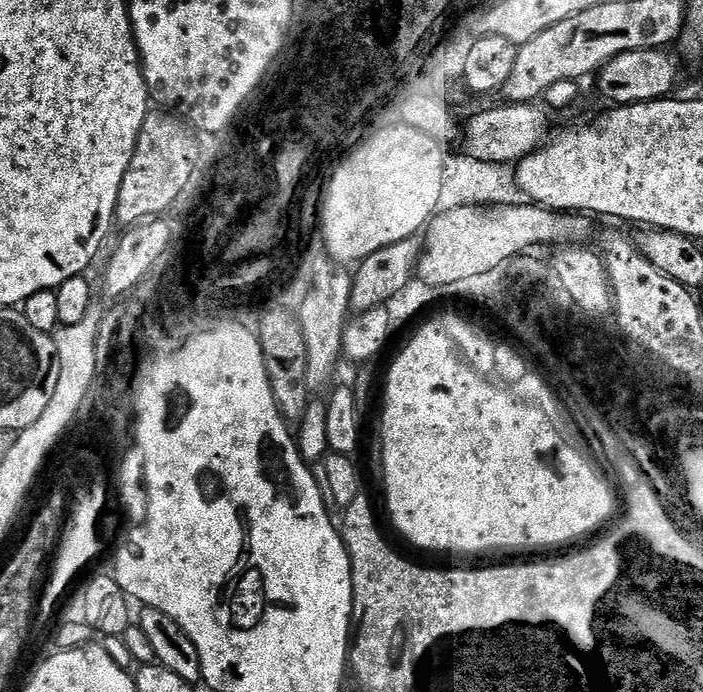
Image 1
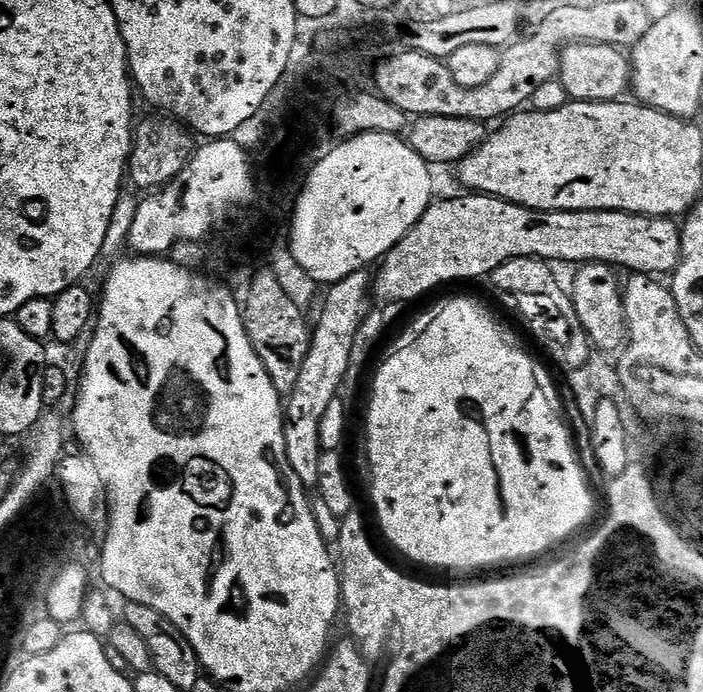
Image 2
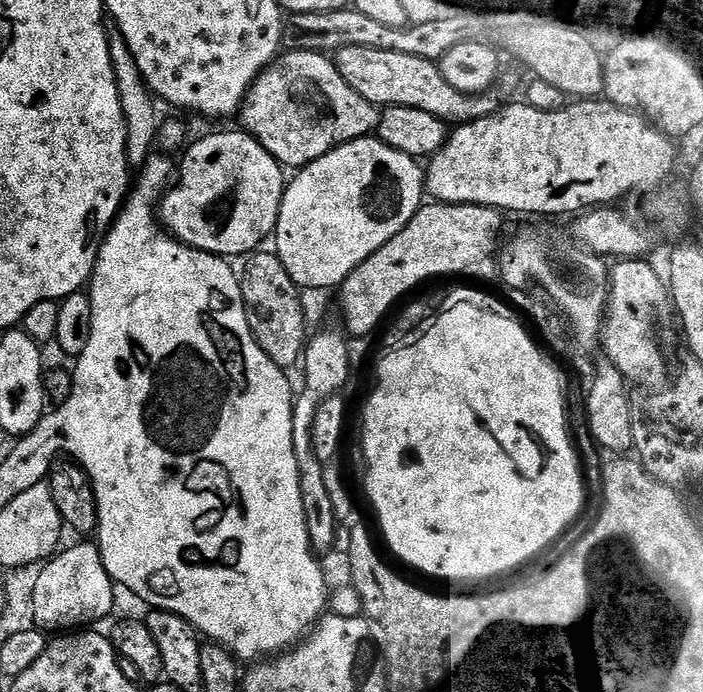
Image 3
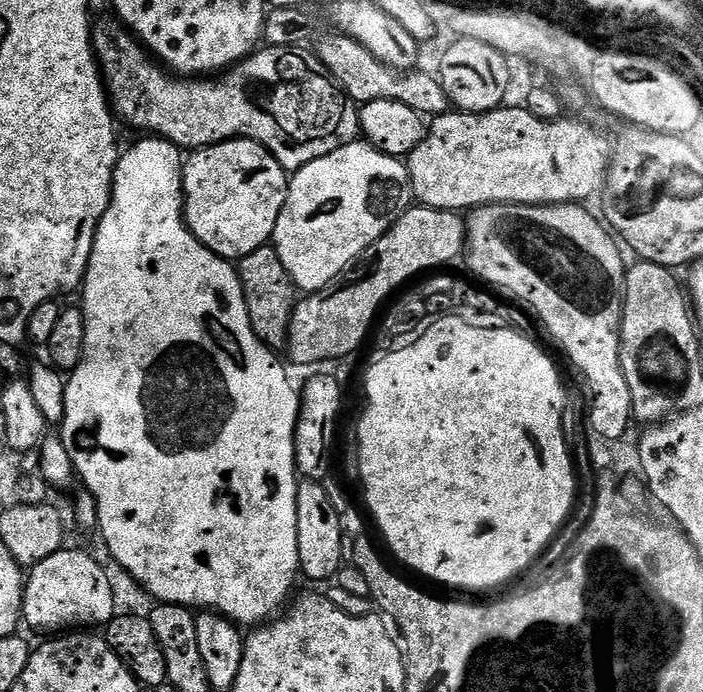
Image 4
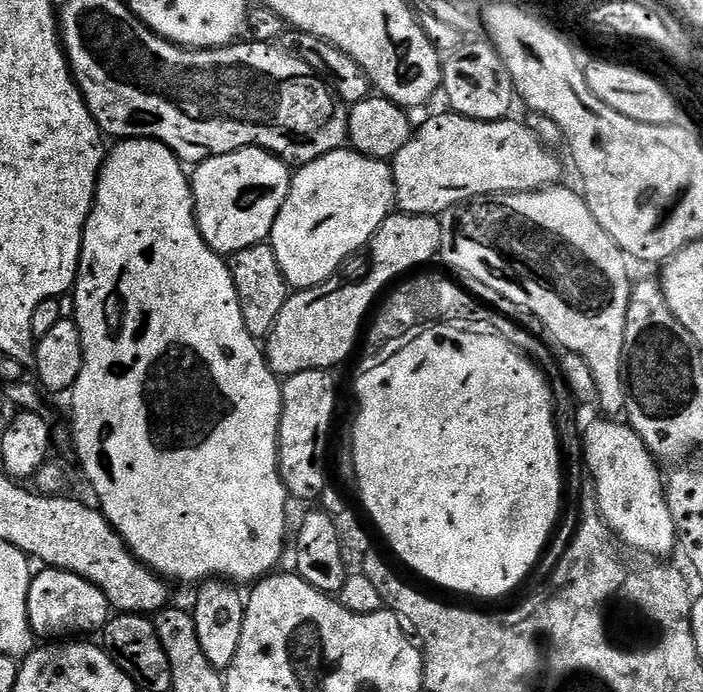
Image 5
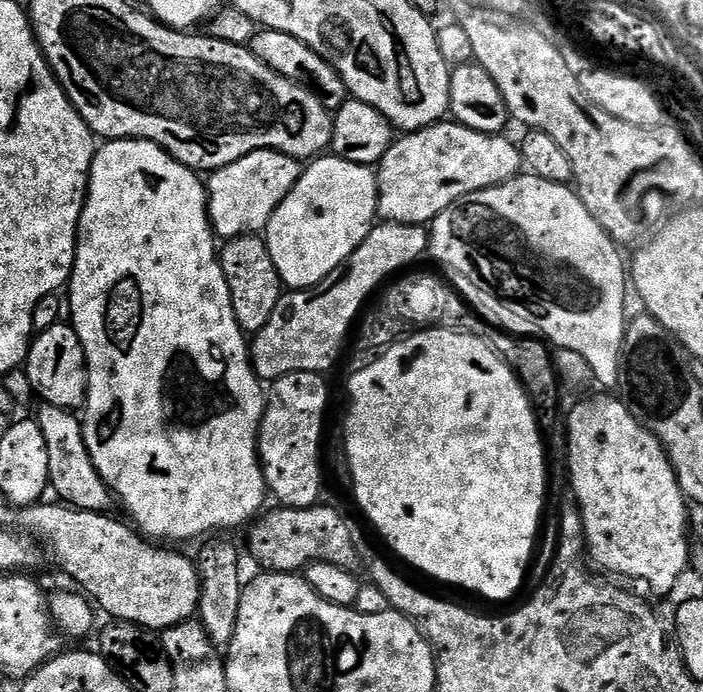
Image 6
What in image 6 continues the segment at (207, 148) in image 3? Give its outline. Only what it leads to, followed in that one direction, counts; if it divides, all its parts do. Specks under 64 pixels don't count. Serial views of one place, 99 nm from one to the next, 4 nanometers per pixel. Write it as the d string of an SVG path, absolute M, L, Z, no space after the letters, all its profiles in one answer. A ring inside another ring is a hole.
M264 149L244 155L238 162L209 175L206 182L208 214L217 237L229 240L240 235L261 233L274 210L297 184L303 165L290 155Z

